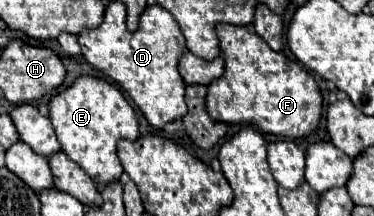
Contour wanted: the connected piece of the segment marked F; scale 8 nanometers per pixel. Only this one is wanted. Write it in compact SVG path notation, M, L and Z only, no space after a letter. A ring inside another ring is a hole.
M220 24L218 38L226 60L224 76L208 86L208 114L216 122L252 124L258 130L282 138L304 138L322 120L322 90L314 76L298 62L274 52L246 26Z

